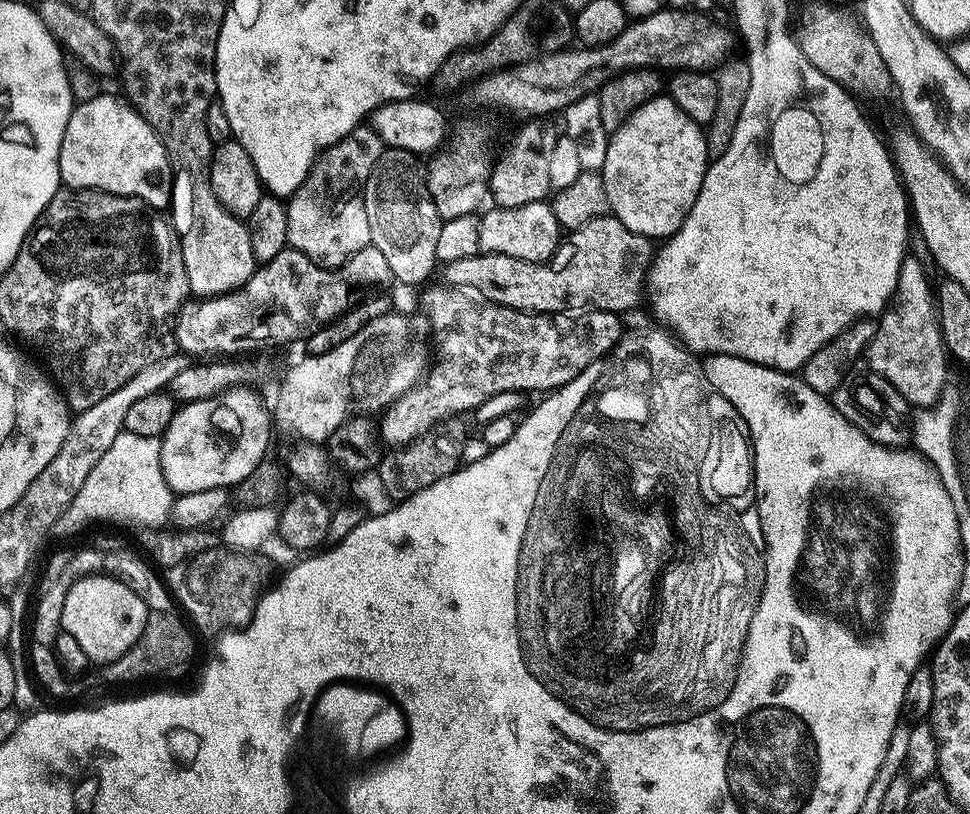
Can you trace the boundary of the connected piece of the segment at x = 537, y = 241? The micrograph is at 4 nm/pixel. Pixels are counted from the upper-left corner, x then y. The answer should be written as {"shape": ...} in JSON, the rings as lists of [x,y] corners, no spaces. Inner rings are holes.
{"shape":[[[539,200],[526,206],[501,208],[492,206],[488,213],[480,216],[478,242],[481,253],[502,254],[510,258],[518,258],[522,262],[545,264],[560,246],[562,229],[558,218],[554,218],[551,203]]]}

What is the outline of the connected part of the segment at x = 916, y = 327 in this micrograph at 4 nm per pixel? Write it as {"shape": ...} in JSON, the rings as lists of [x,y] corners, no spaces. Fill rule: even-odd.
{"shape":[[[909,254],[902,262],[896,293],[883,309],[884,317],[879,317],[877,334],[866,349],[866,360],[867,367],[886,378],[913,409],[925,410],[946,391],[950,357],[944,350],[940,322],[936,319],[933,285],[928,285],[928,276],[914,256]]]}

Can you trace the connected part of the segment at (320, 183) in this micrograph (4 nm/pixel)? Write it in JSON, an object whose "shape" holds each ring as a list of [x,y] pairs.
{"shape":[[[361,126],[353,130],[349,136],[343,136],[334,146],[324,149],[323,152],[317,156],[312,164],[310,174],[306,174],[306,178],[302,182],[302,186],[298,186],[298,190],[293,192],[290,199],[287,201],[288,205],[288,247],[298,250],[302,254],[306,254],[306,258],[310,258],[316,264],[321,264],[324,268],[341,268],[351,256],[358,254],[358,250],[362,250],[367,244],[372,243],[370,238],[370,222],[366,222],[366,206],[364,205],[364,187],[370,178],[370,174],[374,170],[374,166],[378,162],[378,158],[384,153],[386,145],[381,140],[380,135],[373,130],[371,126]]]}

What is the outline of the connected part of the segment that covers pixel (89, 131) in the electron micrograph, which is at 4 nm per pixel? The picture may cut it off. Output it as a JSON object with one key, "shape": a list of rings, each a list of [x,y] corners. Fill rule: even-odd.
{"shape":[[[101,94],[92,101],[82,101],[73,107],[70,122],[66,122],[66,134],[62,134],[60,183],[73,190],[95,188],[97,192],[109,192],[115,196],[132,196],[153,210],[164,210],[172,200],[174,165],[169,160],[168,151],[162,146],[158,134],[154,134],[144,117],[131,104],[117,96]]]}

